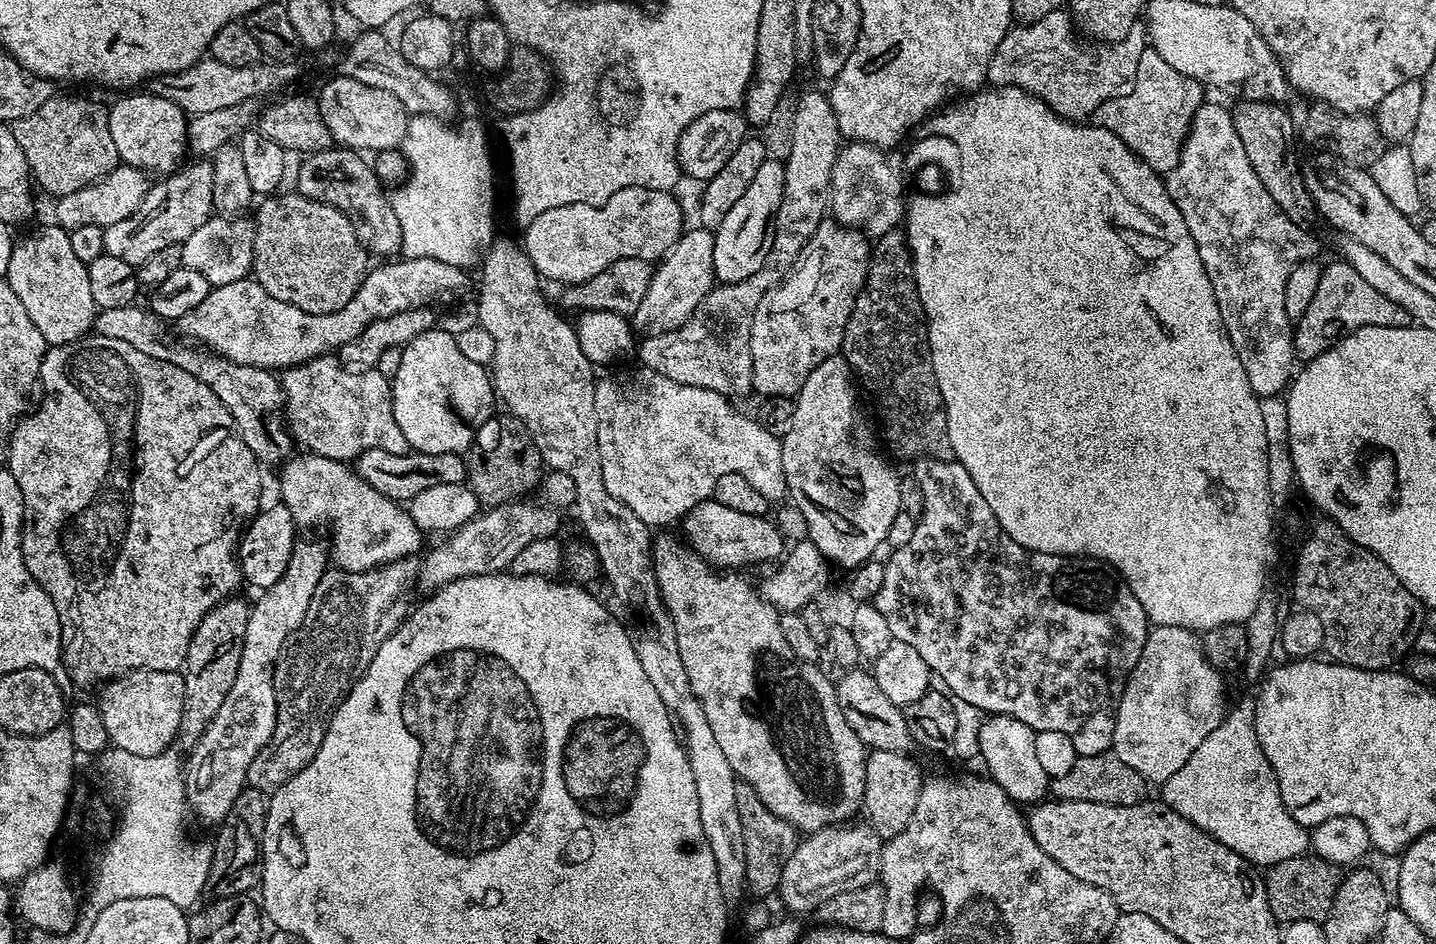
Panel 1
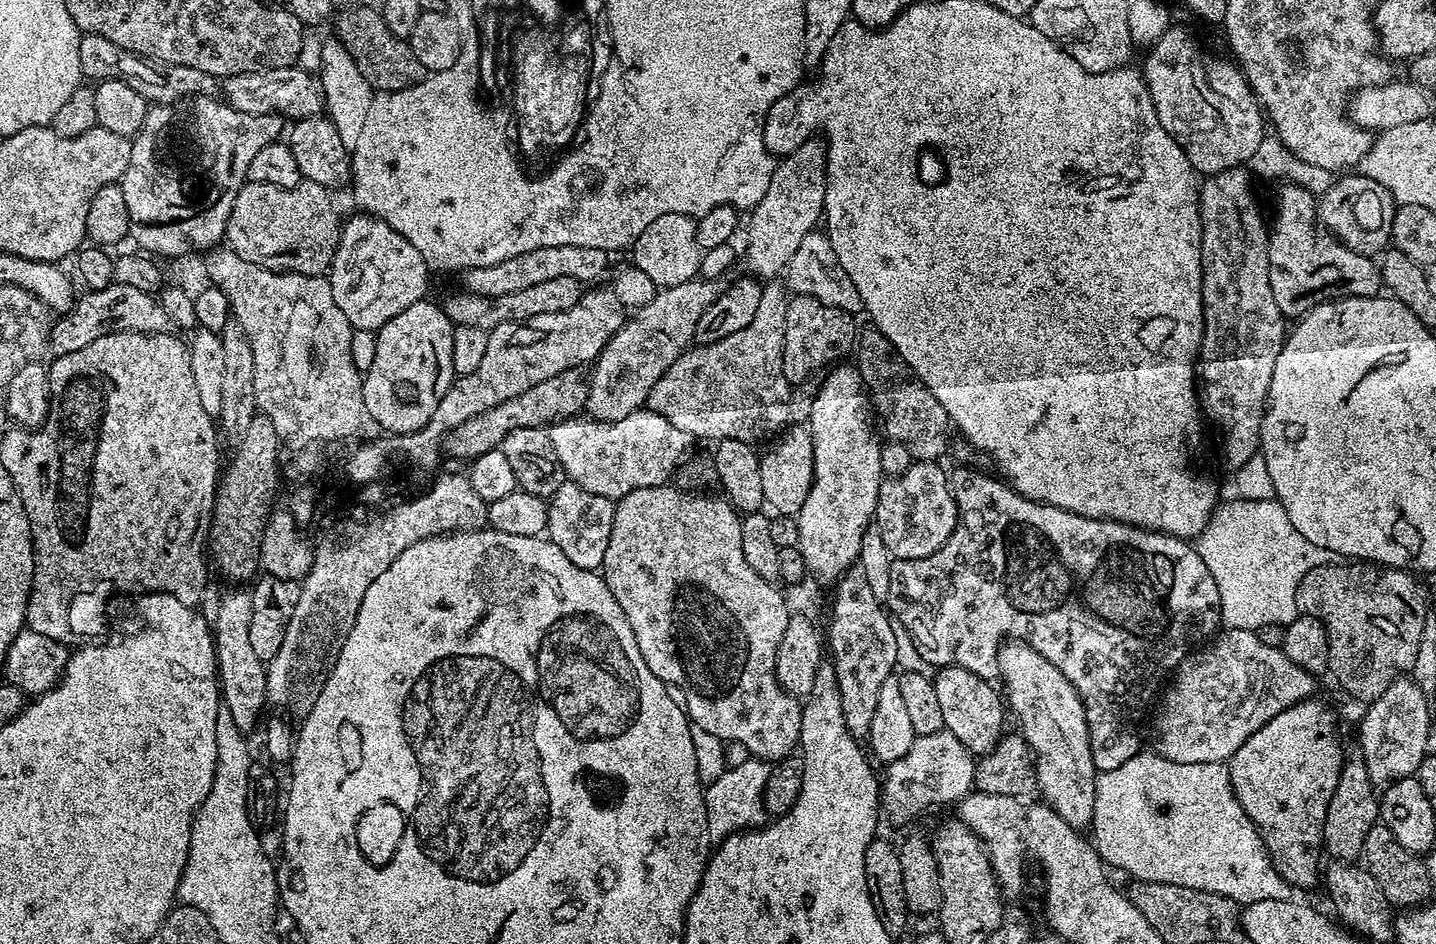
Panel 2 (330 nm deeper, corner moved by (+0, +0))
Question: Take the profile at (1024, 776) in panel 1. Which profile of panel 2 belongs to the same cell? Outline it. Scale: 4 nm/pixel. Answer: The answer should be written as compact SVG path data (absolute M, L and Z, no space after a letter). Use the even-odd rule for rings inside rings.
M942 668L935 673L936 689L942 709L942 722L945 729L962 742L973 754L983 754L989 752L999 742L1004 728L1004 712L1006 716L1006 704L1001 693L992 689L993 685L989 681L982 679L978 674L974 674L965 668Z

